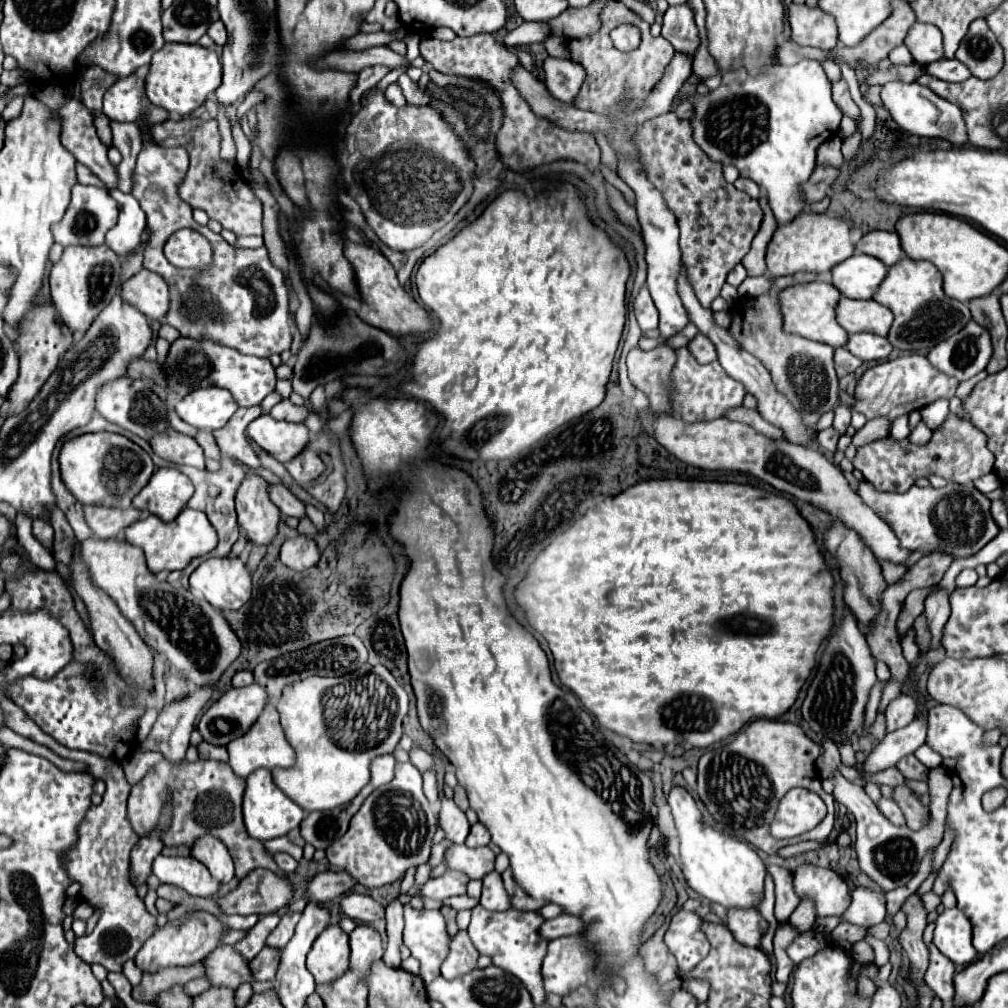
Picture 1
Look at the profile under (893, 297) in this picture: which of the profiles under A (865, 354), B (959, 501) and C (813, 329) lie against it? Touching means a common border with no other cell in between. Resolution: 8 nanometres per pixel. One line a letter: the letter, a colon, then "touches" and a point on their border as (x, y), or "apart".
A: touches (890, 342)
B: apart
C: apart

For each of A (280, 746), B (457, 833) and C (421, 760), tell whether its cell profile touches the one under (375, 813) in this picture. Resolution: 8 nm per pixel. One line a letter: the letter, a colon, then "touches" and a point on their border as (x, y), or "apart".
A: apart
B: touches (437, 818)
C: touches (416, 767)

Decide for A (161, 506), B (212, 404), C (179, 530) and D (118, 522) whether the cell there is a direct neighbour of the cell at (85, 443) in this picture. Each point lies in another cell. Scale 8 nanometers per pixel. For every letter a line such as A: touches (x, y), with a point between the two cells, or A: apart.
A: touches (143, 486)
B: apart
C: apart
D: touches (107, 506)

